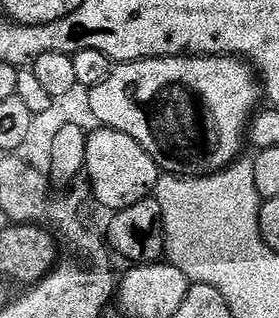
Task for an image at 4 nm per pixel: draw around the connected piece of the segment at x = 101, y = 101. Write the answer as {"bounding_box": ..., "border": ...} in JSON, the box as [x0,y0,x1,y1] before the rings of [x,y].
{"bounding_box":[87,55,259,177],"border":[[[179,55],[172,59],[140,59],[130,63],[118,63],[109,72],[107,78],[99,81],[99,85],[88,88],[87,95],[89,95],[89,111],[98,119],[98,124],[101,127],[110,127],[112,131],[122,131],[127,133],[127,137],[139,141],[139,145],[143,145],[143,149],[147,149],[151,161],[155,161],[155,165],[160,167],[164,174],[196,177],[199,175],[214,175],[217,171],[223,171],[242,154],[241,143],[243,147],[247,139],[249,121],[259,107],[259,104],[257,104],[259,79],[252,66],[240,57],[231,55],[199,55],[196,57]]]}

